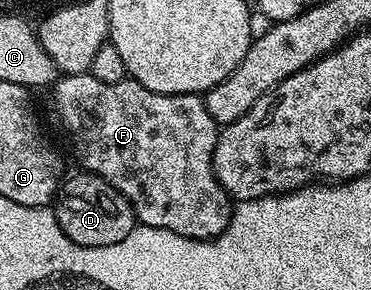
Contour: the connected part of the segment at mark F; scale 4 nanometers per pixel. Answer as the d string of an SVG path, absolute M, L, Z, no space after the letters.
M89 73L66 74L58 77L51 87L51 93L53 93L53 106L57 109L57 118L61 121L62 128L69 133L70 140L73 141L74 156L81 161L80 169L110 182L129 201L134 219L140 225L151 228L167 228L167 232L175 232L179 236L188 238L214 238L216 234L222 234L227 228L231 213L231 199L229 193L219 184L213 171L213 153L217 147L219 127L211 116L211 112L207 112L202 95L160 94L151 92L151 88L143 88L143 84L132 80L126 80L119 84L103 84L103 80L95 80L95 76L91 76Z

